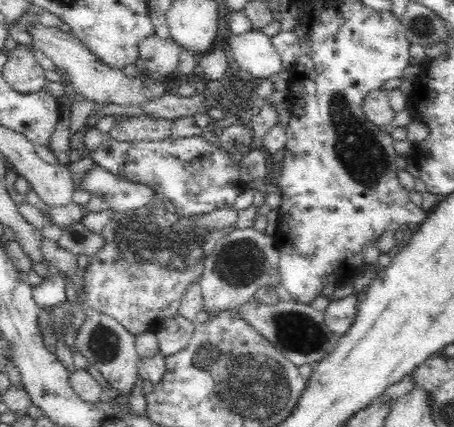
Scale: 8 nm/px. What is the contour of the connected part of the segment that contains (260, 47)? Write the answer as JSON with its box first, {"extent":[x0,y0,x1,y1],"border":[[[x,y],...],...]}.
{"extent":[229,30,282,80],"border":[[[255,30],[229,37],[234,60],[240,70],[258,80],[268,79],[282,68],[271,38]]]}

